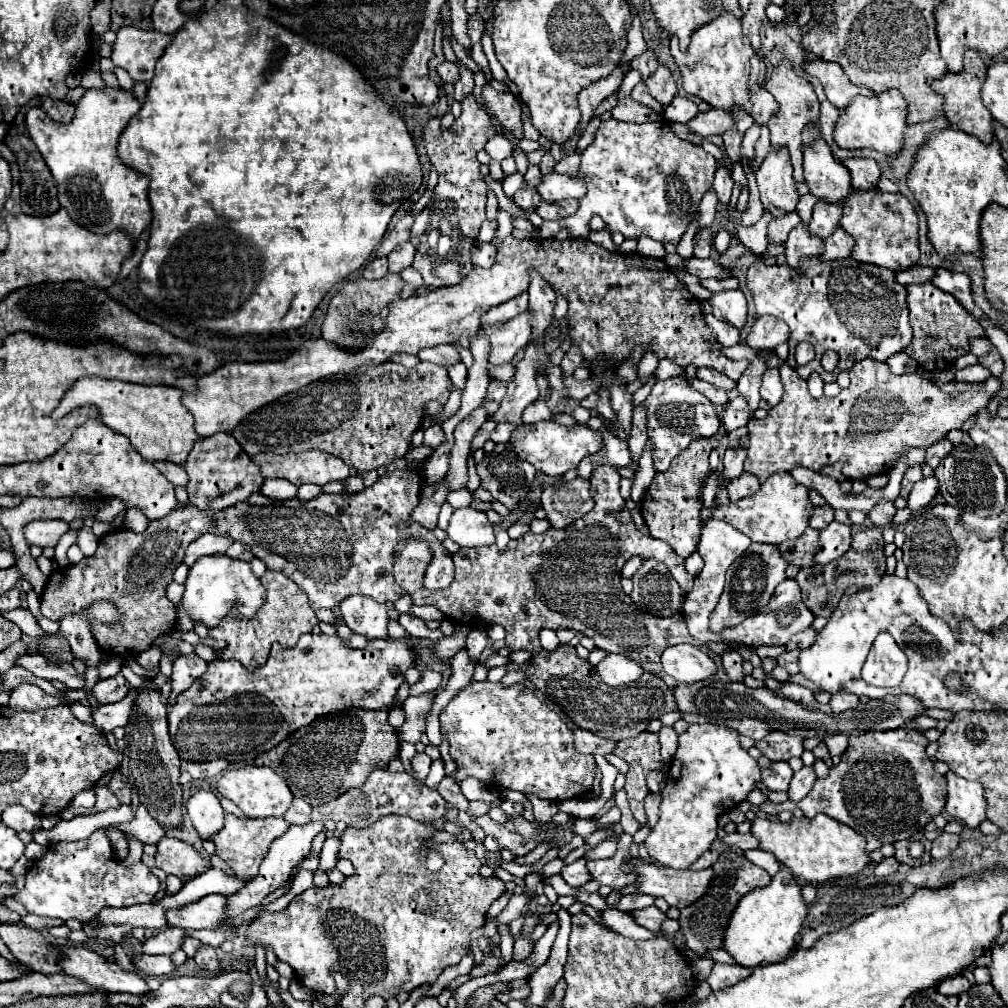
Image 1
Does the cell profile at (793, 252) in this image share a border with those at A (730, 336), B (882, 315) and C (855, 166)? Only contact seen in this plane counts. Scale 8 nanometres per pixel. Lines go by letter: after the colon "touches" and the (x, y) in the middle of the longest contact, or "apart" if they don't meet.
A: apart
B: touches (800, 259)
C: apart

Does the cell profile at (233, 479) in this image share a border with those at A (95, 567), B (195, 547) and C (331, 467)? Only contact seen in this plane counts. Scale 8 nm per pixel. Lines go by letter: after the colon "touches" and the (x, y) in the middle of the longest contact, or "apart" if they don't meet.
A: touches (222, 508)
B: apart
C: touches (258, 467)

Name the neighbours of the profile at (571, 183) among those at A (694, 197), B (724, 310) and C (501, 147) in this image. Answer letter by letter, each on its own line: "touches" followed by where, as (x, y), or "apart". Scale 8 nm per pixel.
A: touches (586, 184)
B: apart
C: apart

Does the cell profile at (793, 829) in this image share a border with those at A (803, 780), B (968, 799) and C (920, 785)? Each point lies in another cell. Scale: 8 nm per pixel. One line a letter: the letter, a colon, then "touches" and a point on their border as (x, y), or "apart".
A: apart
B: apart
C: touches (842, 823)

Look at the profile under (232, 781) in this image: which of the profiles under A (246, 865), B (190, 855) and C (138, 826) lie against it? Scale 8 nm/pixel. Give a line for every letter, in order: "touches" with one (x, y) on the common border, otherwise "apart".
A: touches (264, 817)
B: apart
C: apart

